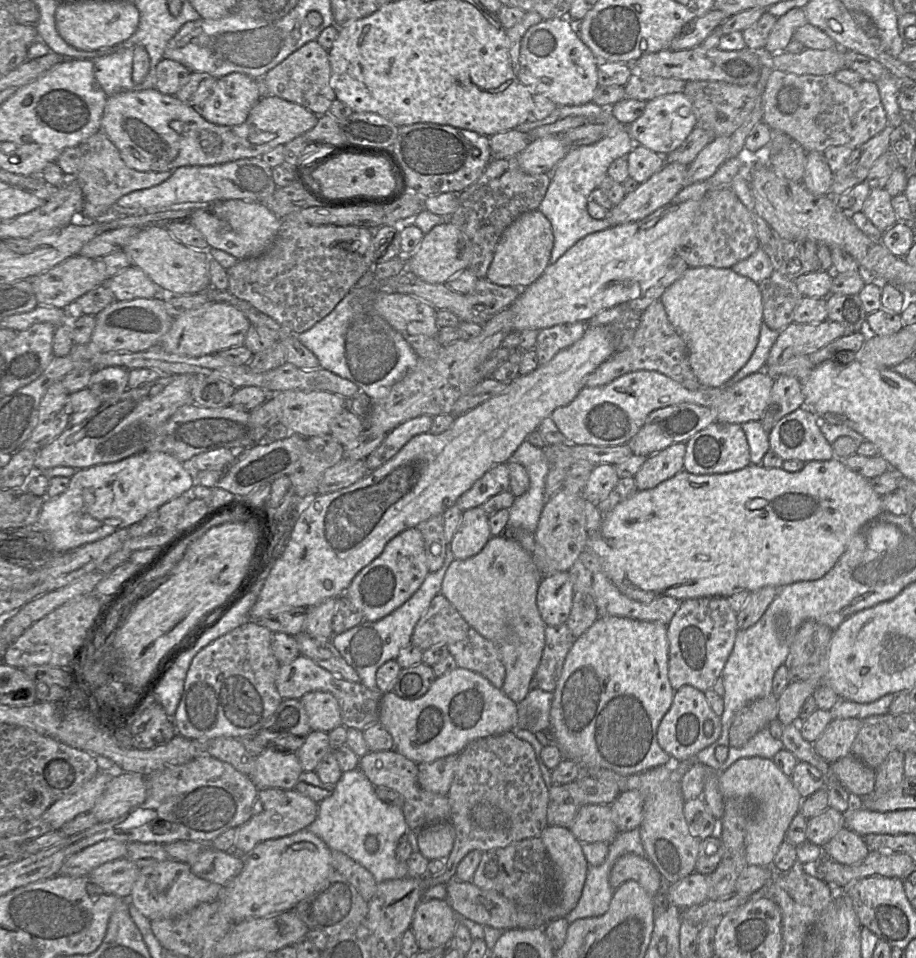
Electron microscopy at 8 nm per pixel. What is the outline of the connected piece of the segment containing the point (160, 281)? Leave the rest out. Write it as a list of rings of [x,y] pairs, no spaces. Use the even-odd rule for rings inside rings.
[[[148,226],[125,245],[123,250],[132,266],[140,268],[167,295],[193,295],[211,287],[209,275],[209,248],[197,250],[177,241],[166,226]]]

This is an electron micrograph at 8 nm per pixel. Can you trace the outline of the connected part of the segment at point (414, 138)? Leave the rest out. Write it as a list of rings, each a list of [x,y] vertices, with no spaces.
[[[431,122],[399,126],[397,138],[390,149],[405,174],[408,188],[423,196],[462,192],[479,179],[492,160],[489,137]]]

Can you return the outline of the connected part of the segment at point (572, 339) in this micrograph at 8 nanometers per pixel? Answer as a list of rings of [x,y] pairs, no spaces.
[[[586,322],[564,323],[539,330],[534,350],[538,365],[545,365],[561,350],[577,342],[585,333]]]

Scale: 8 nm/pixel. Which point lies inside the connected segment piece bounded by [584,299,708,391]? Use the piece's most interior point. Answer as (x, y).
(656, 346)

